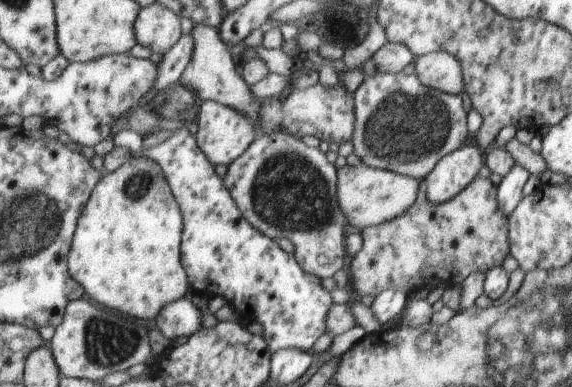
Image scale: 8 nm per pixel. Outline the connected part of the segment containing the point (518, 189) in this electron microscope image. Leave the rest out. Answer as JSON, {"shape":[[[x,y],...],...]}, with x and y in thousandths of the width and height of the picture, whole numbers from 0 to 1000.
{"shape":[[[897,424],[890,450],[883,450],[878,468],[871,475],[869,522],[872,543],[890,558],[904,537],[914,506],[918,473],[928,460],[923,439],[911,424]]]}

